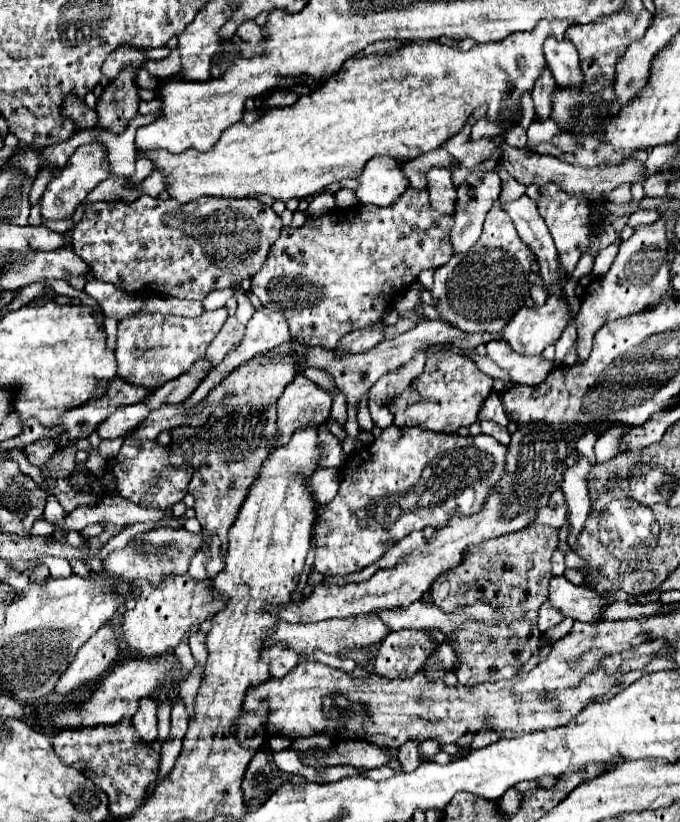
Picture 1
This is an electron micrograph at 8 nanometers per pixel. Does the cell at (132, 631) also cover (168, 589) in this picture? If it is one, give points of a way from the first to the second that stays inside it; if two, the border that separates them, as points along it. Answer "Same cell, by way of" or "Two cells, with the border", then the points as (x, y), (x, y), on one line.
Same cell, by way of (165, 624), (173, 619)

